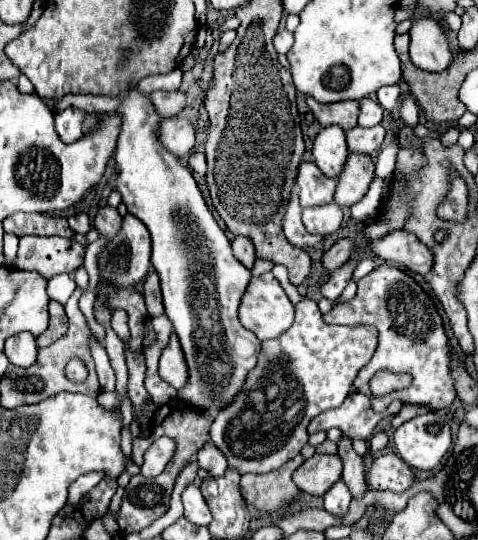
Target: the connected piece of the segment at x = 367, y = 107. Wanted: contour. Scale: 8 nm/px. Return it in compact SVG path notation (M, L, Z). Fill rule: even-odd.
M370 98L360 100L360 118L358 118L358 124L364 126L364 128L370 128L370 126L380 124L380 120L382 120L380 104L370 100Z

